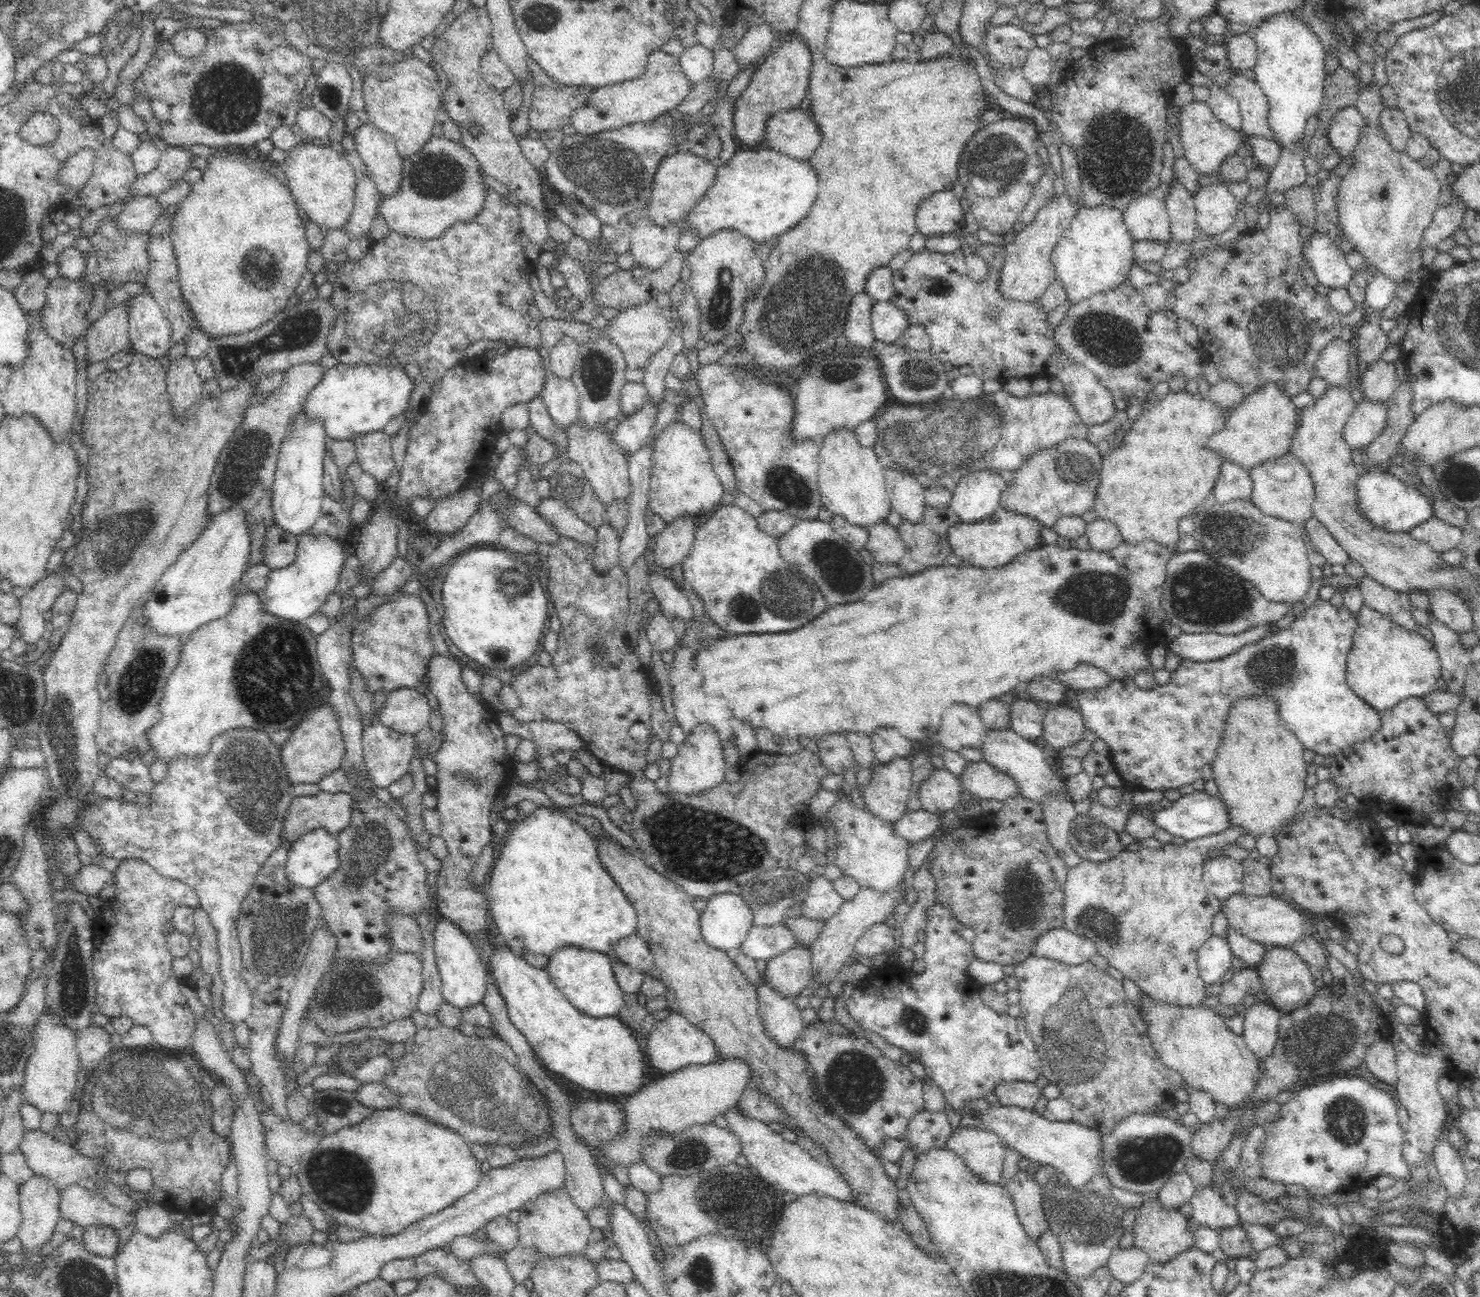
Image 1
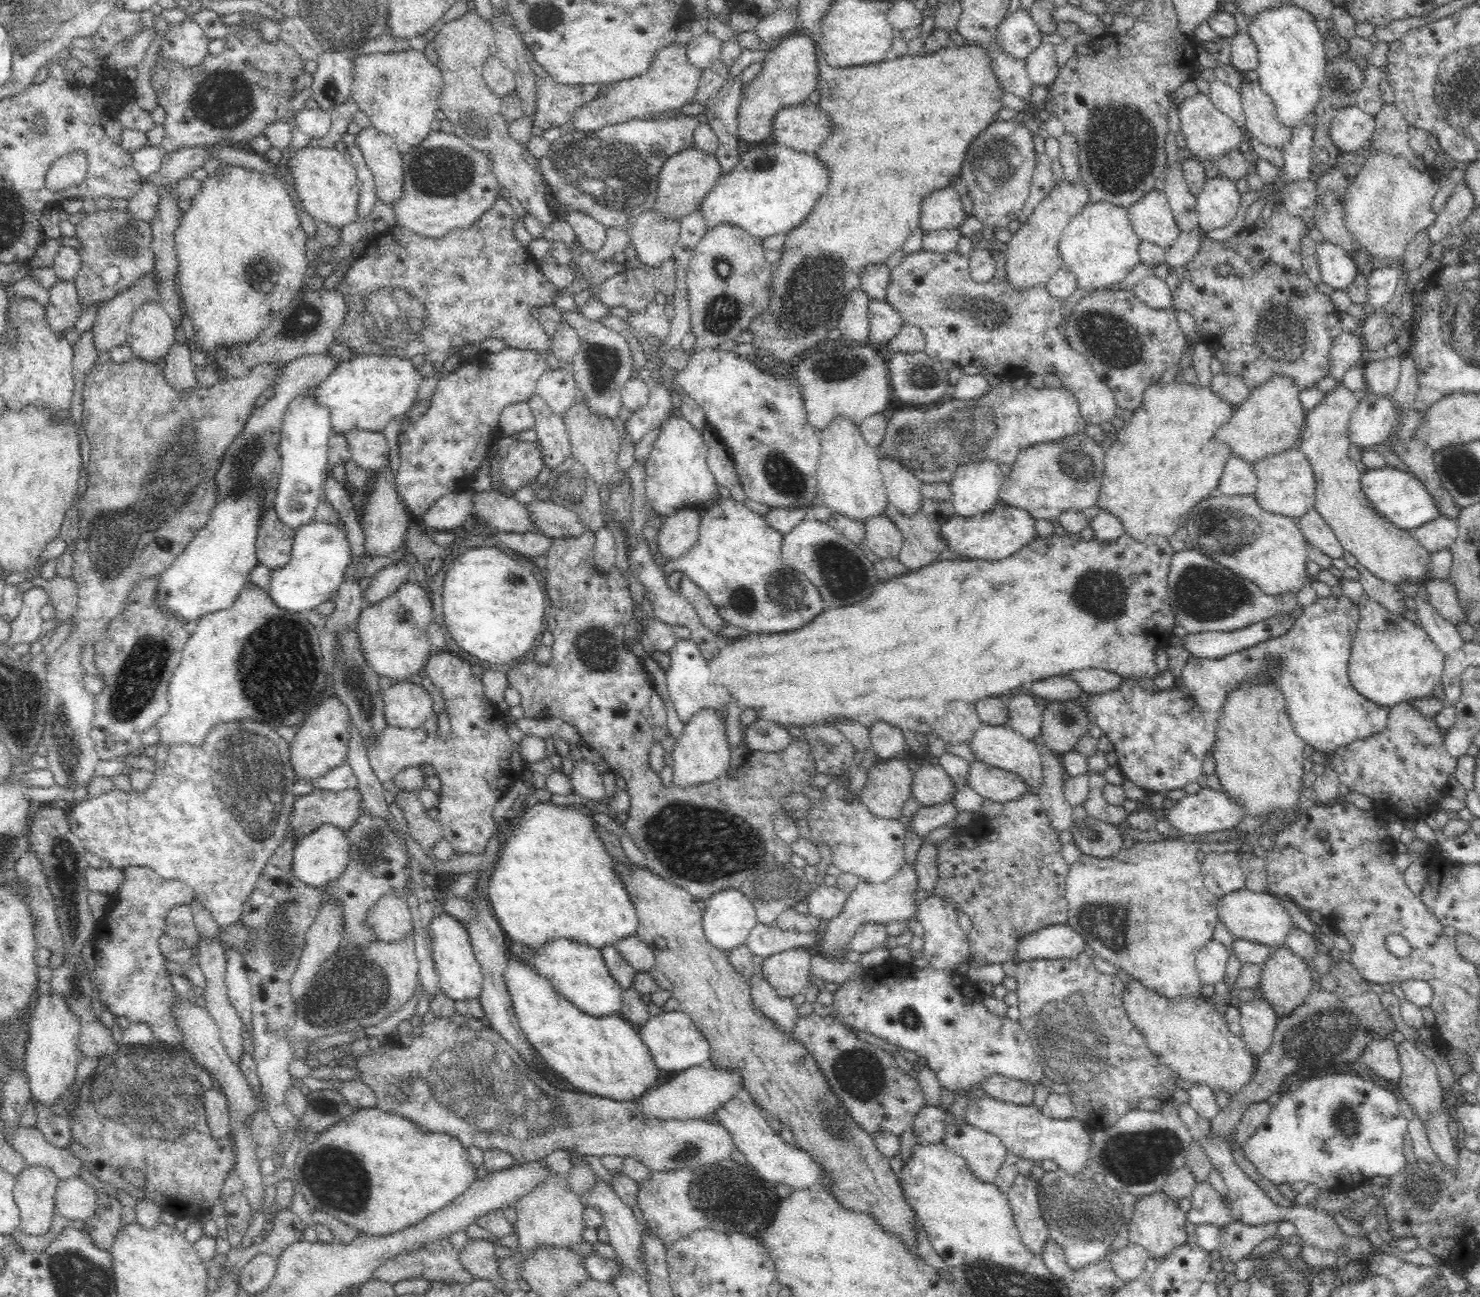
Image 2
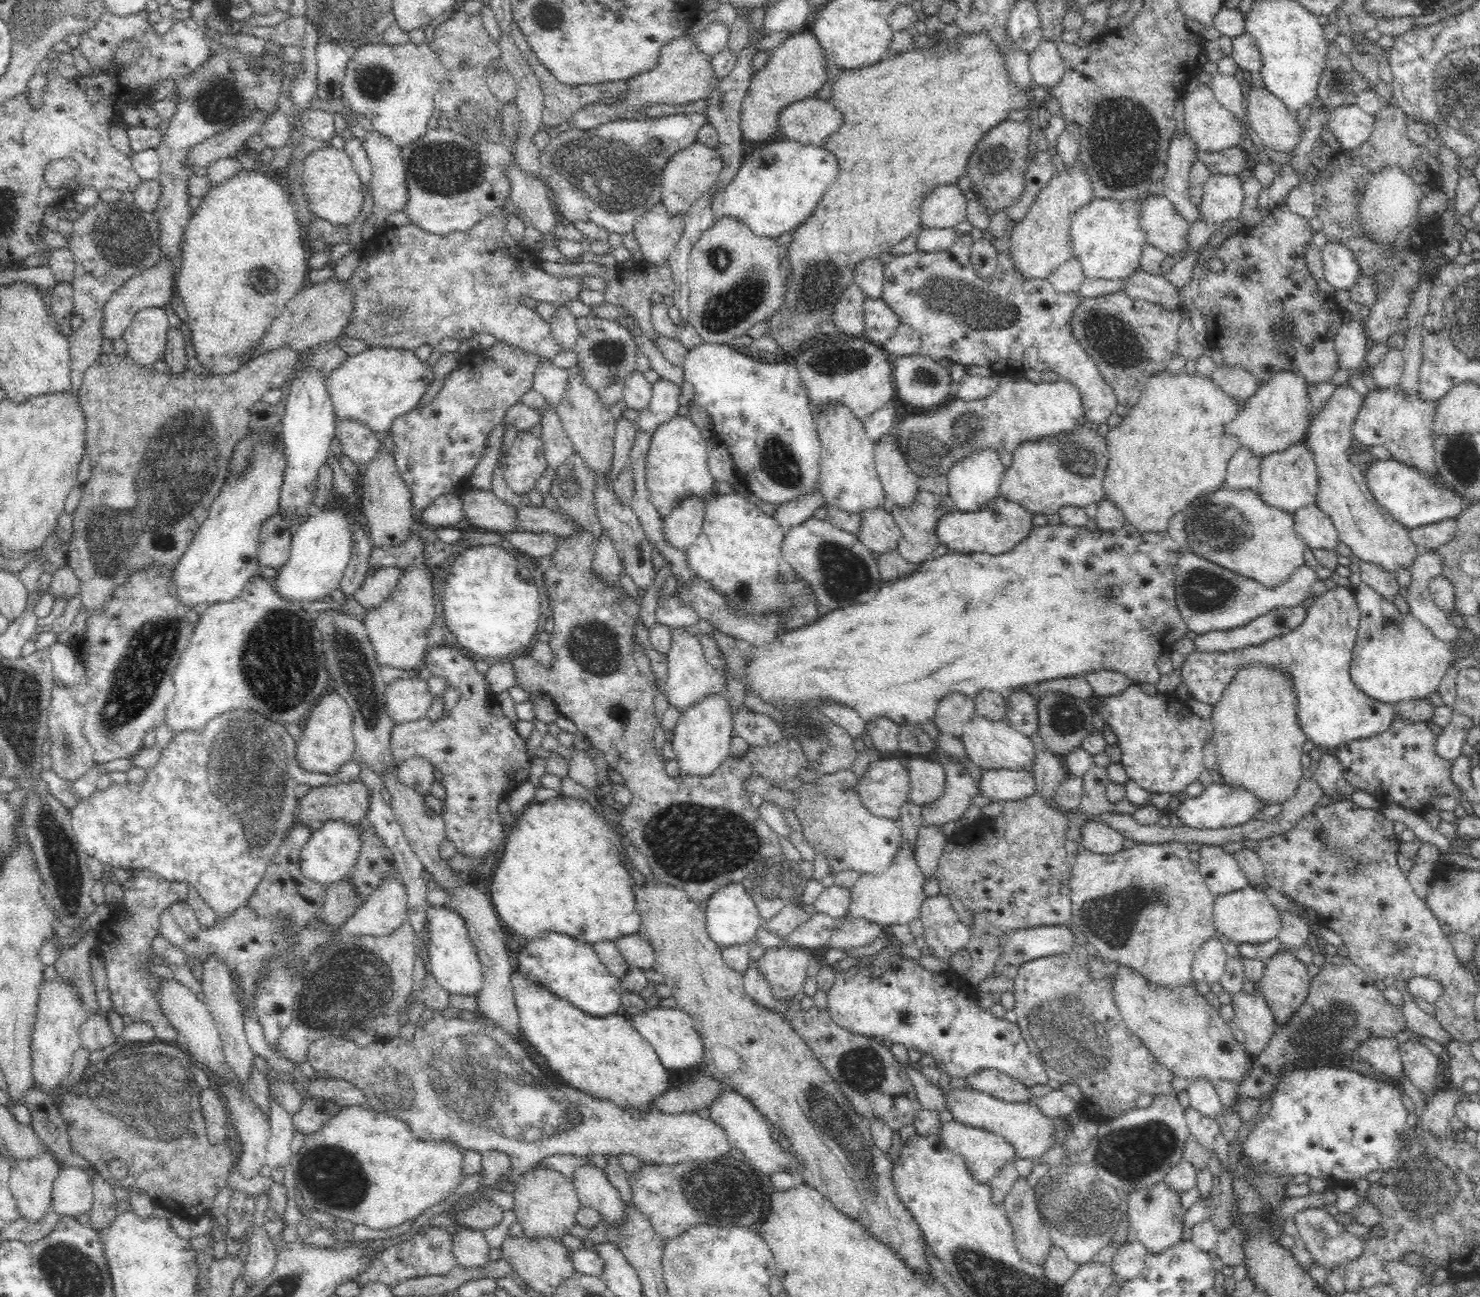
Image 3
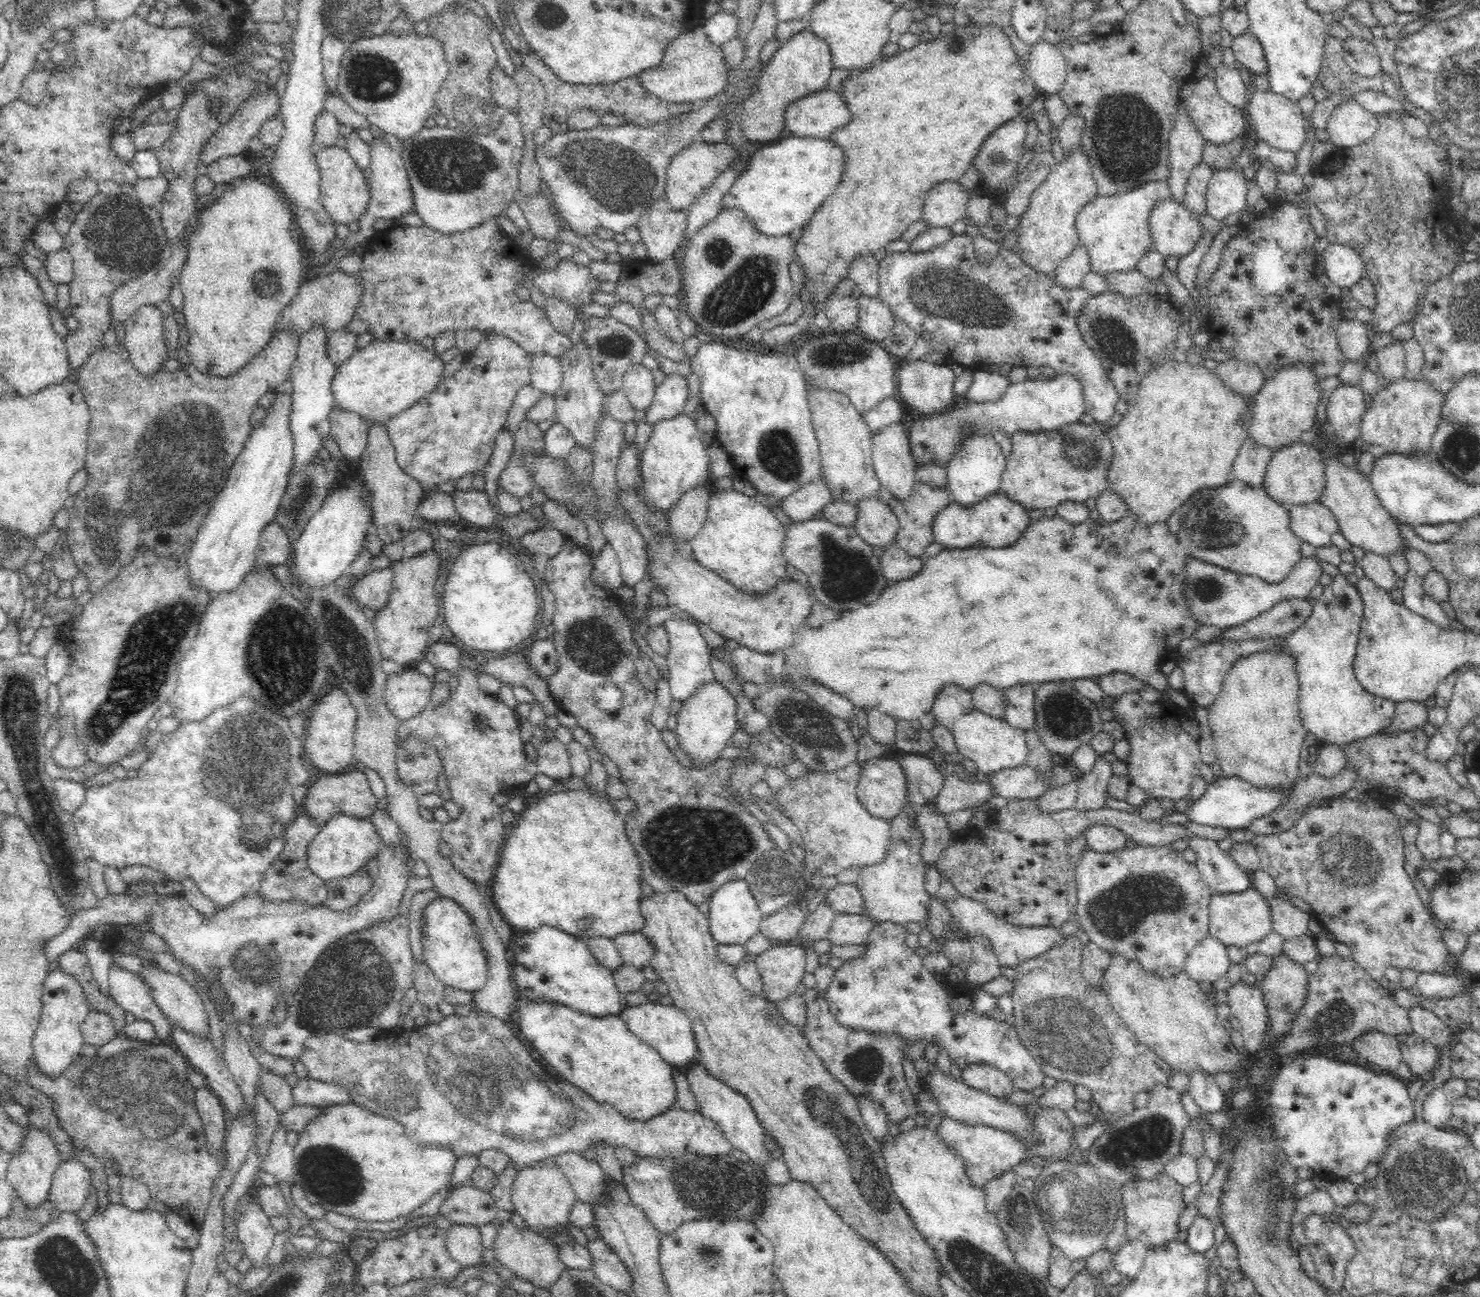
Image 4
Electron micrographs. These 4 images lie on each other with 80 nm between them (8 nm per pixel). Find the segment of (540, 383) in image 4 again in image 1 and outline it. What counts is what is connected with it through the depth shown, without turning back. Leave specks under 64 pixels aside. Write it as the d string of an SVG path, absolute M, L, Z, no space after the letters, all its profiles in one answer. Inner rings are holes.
M553 372L544 381L539 396L552 421L567 431L579 420L579 392L572 379L560 378Z

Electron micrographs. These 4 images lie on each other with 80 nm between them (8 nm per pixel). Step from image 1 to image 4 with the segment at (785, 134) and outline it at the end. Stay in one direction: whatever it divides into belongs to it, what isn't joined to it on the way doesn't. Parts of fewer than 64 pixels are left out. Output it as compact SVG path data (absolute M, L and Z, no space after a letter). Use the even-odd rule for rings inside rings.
M825 88L804 98L795 100L786 107L784 113L785 127L791 136L822 136L828 138L836 130L851 121L851 112L841 98L841 93Z

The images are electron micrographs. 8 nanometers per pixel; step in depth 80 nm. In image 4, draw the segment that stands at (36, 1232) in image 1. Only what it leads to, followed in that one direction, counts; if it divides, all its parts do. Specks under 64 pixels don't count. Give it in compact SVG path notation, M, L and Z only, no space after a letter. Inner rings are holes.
M26 1125L26 1136L22 1140L22 1148L12 1154L7 1169L7 1180L23 1203L30 1209L36 1210L38 1206L48 1205L51 1183L61 1163L58 1149L52 1137L41 1130Z

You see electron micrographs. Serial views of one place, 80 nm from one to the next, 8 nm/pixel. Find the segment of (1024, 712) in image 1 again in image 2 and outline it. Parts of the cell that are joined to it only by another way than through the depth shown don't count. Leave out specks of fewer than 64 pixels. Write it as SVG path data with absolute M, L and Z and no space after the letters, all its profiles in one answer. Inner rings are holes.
M1034 695L1014 696L1007 702L1008 725L1028 740L1041 734L1043 703Z

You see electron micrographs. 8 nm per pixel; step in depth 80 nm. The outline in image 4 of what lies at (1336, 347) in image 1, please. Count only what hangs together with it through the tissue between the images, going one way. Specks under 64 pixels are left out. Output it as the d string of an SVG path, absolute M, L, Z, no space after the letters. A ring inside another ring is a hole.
M1358 318L1344 319L1336 327L1338 344L1346 360L1360 360L1371 352L1371 329Z

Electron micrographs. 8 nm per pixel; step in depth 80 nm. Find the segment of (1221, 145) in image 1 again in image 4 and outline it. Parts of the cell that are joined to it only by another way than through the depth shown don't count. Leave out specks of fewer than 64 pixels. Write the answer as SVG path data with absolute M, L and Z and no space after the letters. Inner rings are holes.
M1199 73L1195 78L1193 93L1185 98L1185 109L1192 124L1198 129L1205 142L1212 144L1226 144L1234 140L1238 134L1246 131L1249 122L1245 110L1228 104L1218 92L1216 80L1207 78Z

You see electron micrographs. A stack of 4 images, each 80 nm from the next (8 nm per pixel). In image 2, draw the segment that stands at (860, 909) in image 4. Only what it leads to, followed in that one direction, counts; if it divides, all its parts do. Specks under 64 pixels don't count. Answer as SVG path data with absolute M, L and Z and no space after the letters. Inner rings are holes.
M820 884L813 892L809 892L808 898L801 908L815 918L826 919L836 918L842 912L847 896L835 885Z

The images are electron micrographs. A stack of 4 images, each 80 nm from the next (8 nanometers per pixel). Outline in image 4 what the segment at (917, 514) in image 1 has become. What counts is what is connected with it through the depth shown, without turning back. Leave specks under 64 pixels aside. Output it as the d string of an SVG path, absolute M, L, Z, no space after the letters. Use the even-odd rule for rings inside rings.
M900 423L884 428L879 434L873 435L873 467L880 485L890 491L894 499L906 500L914 489L916 462L910 453L908 433Z

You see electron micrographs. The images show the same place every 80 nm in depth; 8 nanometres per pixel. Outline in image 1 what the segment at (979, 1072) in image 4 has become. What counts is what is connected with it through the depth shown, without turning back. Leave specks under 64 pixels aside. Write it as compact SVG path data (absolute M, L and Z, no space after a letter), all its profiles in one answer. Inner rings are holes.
M1000 1080L994 1086L994 1094L1004 1106L1016 1106L1024 1110L1032 1110L1040 1098L1041 1090L1035 1083Z

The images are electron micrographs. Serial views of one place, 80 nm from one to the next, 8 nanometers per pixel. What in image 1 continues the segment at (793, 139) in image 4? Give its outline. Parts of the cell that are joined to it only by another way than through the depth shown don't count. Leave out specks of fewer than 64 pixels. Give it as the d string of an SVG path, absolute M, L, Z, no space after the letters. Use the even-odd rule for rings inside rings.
M763 147L754 151L738 151L726 164L721 163L717 167L714 182L694 208L690 209L688 216L678 222L679 228L689 228L689 231L699 241L718 230L737 230L756 243L770 241L788 232L788 228L794 228L809 214L819 187L818 176L814 176L814 172L815 170L807 160L796 160L773 148Z

